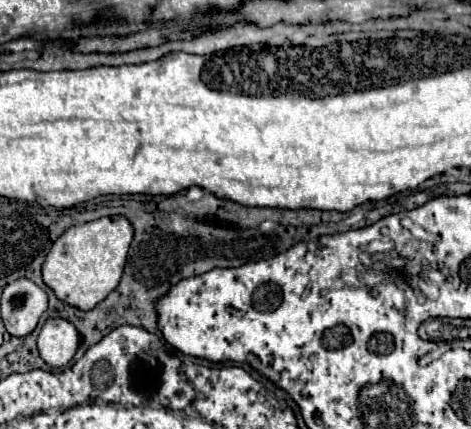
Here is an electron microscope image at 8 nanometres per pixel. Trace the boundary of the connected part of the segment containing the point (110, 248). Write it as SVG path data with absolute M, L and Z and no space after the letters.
M121 215L101 217L97 221L69 227L57 239L57 243L53 243L43 263L45 285L51 287L65 305L77 307L81 311L93 309L119 285L131 239L133 227Z

